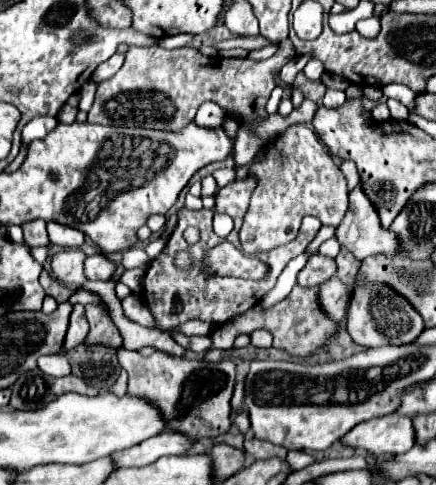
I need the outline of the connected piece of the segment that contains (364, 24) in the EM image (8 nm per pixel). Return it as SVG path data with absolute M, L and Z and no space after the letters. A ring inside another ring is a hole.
M378 16L360 20L360 22L356 24L356 30L358 30L362 36L376 36L376 34L378 34L378 28L380 28L380 20L378 20Z

